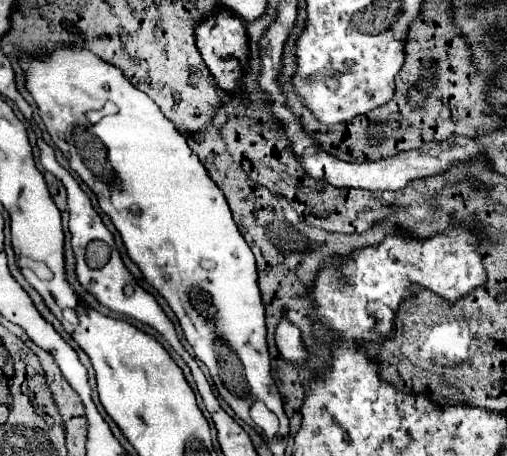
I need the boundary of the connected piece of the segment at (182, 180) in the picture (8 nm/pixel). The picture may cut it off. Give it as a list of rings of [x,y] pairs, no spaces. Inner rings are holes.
[[[17,48],[17,56],[25,74],[25,86],[39,106],[39,116],[45,122],[51,140],[63,152],[69,166],[95,192],[99,208],[119,230],[129,258],[175,312],[195,356],[209,368],[219,396],[247,424],[253,424],[251,416],[247,416],[249,406],[257,400],[265,402],[279,418],[281,426],[277,438],[285,440],[289,434],[289,418],[283,412],[281,396],[271,378],[265,342],[265,308],[257,288],[255,256],[235,226],[223,192],[187,146],[185,136],[163,116],[159,106],[145,92],[139,92],[123,72],[119,72],[119,68],[99,60],[99,56],[85,48],[55,48],[47,60],[31,60],[33,54]],[[107,100],[115,102],[119,112],[91,124],[85,114],[89,110],[101,110]]]

